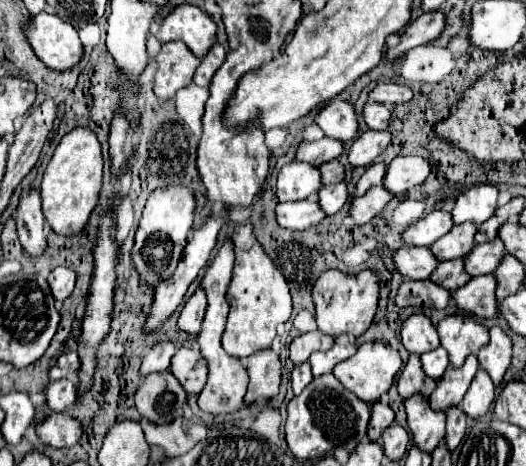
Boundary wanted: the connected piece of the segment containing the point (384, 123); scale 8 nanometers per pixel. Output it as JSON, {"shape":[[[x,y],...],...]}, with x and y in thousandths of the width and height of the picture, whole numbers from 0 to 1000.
{"shape":[[[700,219],[692,227],[692,258],[707,279],[734,279],[741,266],[741,253],[745,253],[745,240],[730,223]]]}

